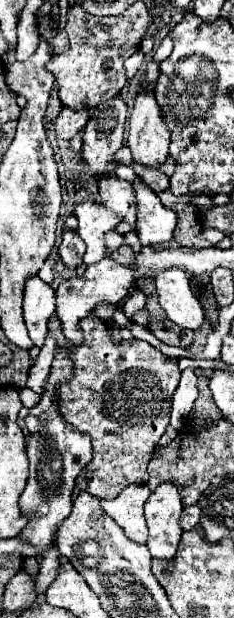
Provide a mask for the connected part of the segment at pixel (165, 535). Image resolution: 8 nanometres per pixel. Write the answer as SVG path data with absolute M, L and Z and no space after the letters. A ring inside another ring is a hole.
M164 482L160 484L144 504L146 524L150 530L148 536L148 550L154 558L172 560L180 542L180 518L182 502L180 492L174 484Z

